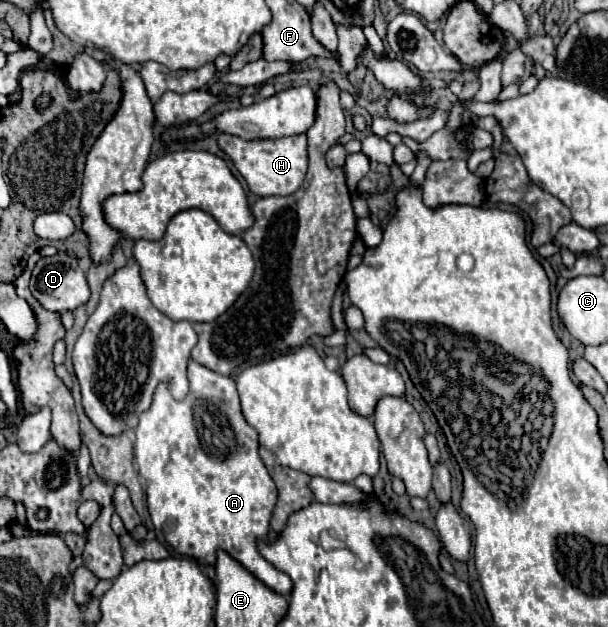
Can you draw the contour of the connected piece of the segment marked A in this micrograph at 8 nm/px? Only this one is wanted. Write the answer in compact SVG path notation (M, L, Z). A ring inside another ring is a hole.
M193 360L189 362L187 376L187 398L183 402L177 402L173 400L171 392L167 392L167 386L159 384L151 408L143 412L143 416L139 416L139 424L135 428L135 462L139 474L145 478L151 522L157 530L163 530L167 544L173 546L179 554L193 558L201 564L215 566L217 550L225 550L267 588L281 596L289 596L293 590L291 578L267 564L267 560L263 560L257 550L257 542L265 542L269 536L269 522L277 502L277 488L259 458L257 432L247 424L241 414L235 380L229 376L221 376Z

